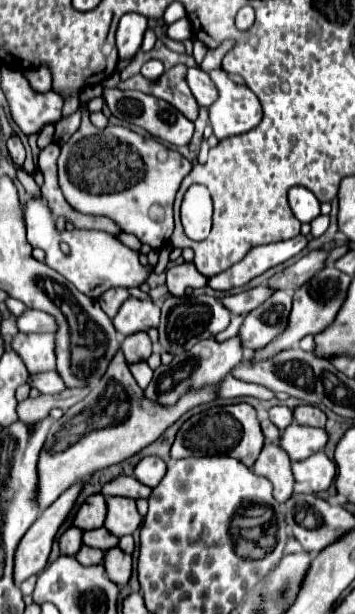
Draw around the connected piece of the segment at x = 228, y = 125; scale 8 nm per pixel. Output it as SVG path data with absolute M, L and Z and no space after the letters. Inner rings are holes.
M213 70L213 84L219 98L209 106L209 120L217 138L249 132L261 122L261 104L247 86L229 80L225 70Z

